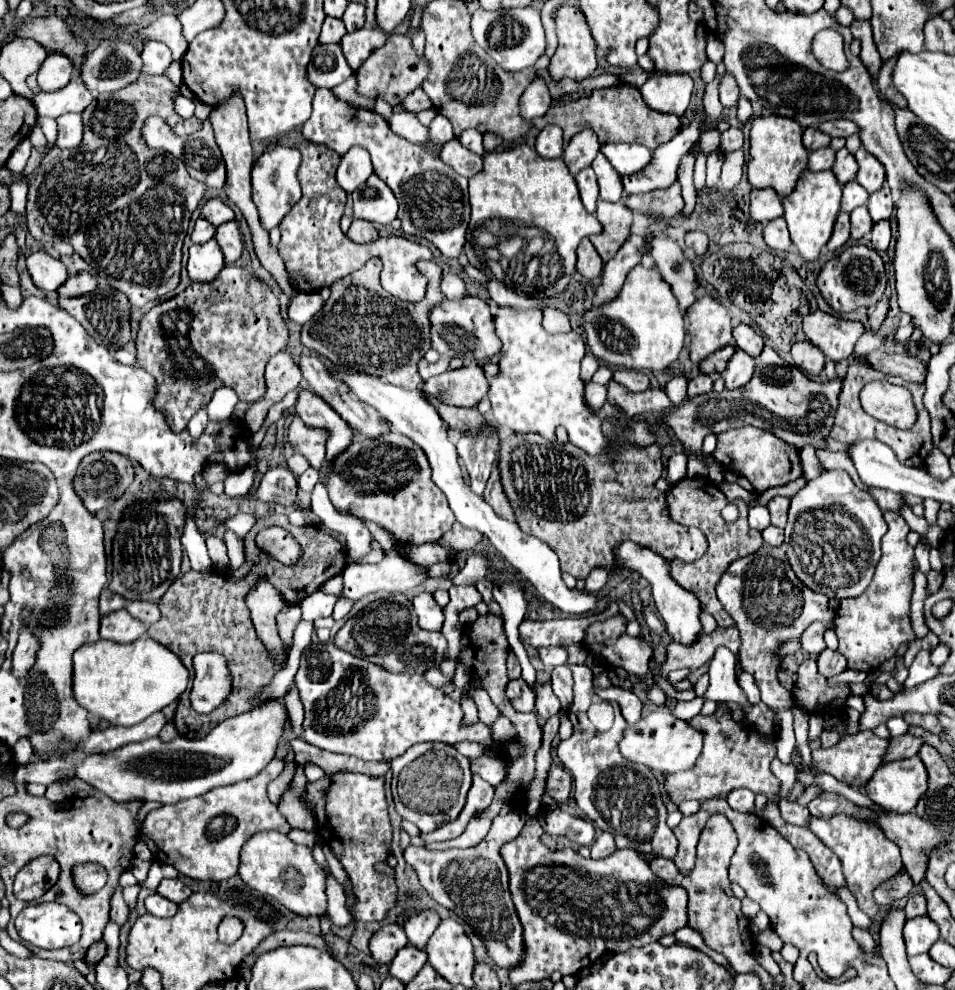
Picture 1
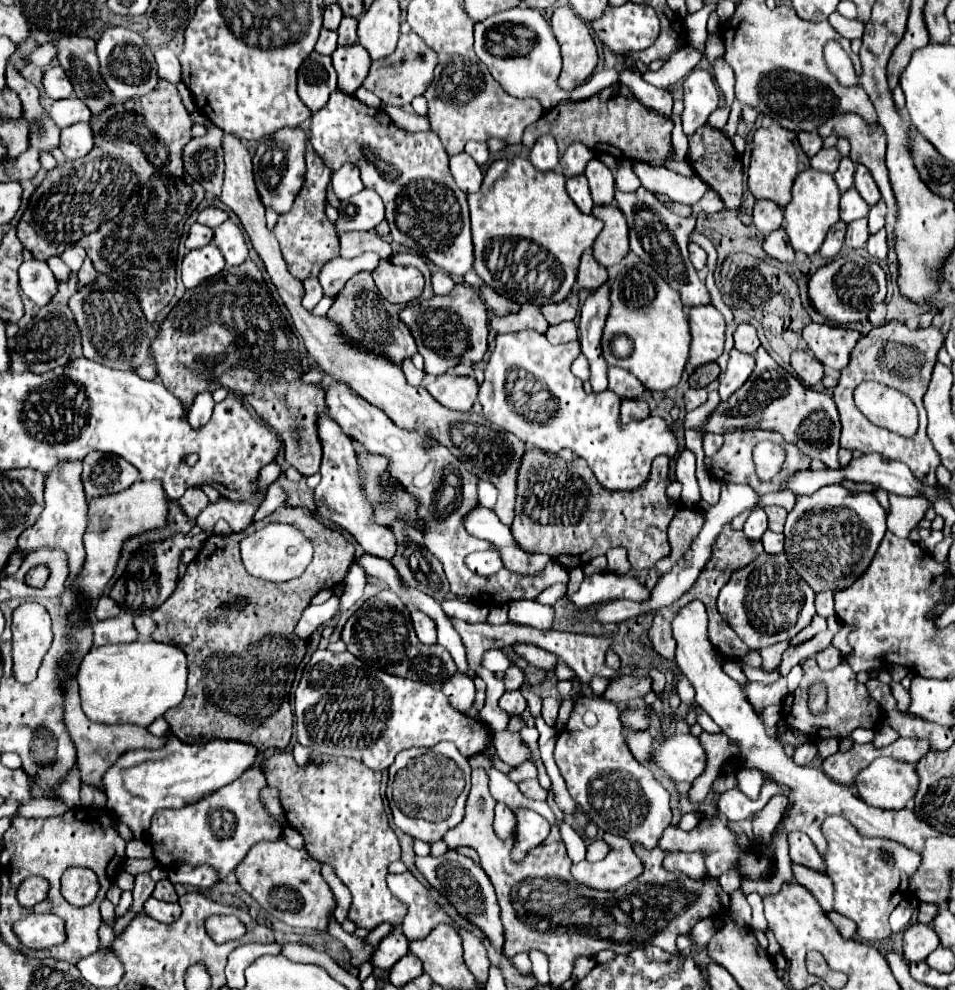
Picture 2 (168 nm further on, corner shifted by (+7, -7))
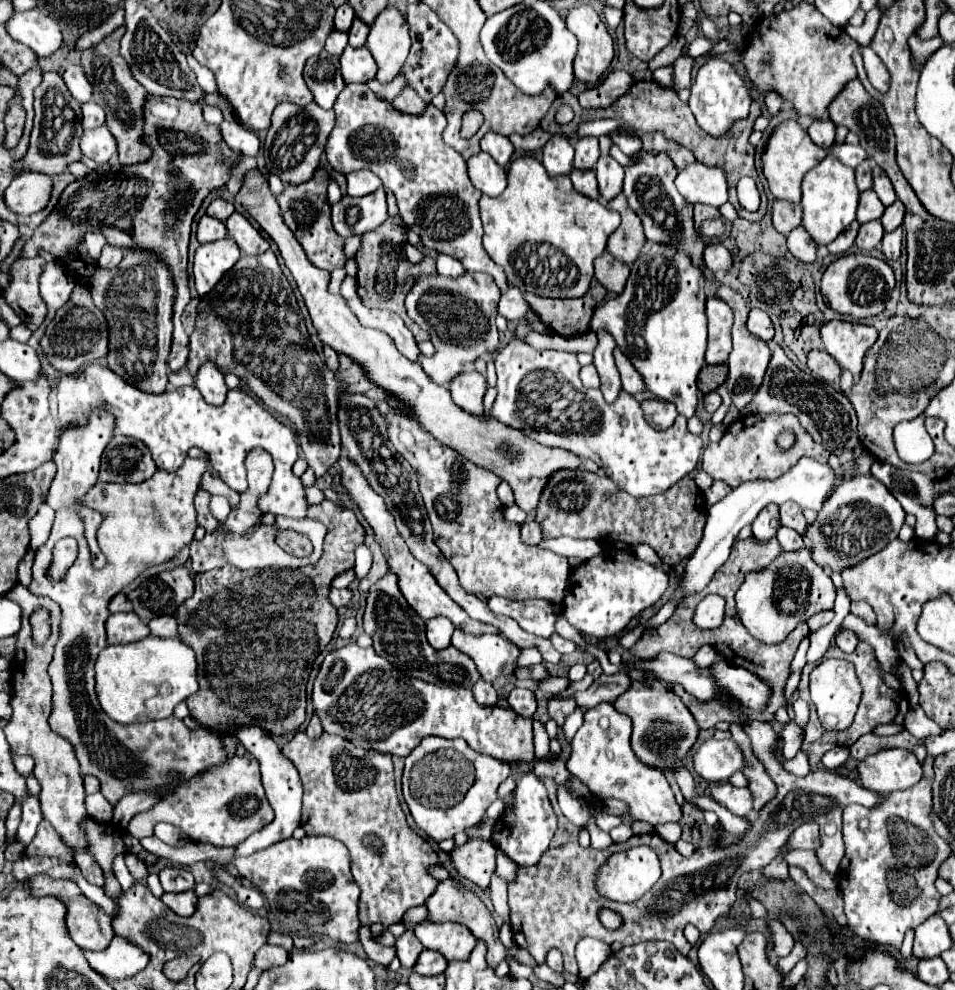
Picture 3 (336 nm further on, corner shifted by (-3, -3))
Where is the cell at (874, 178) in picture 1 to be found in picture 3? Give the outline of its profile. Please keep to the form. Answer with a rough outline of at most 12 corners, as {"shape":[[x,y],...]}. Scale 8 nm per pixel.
{"shape":[[873,167],[873,191],[885,205],[897,199],[889,177]]}

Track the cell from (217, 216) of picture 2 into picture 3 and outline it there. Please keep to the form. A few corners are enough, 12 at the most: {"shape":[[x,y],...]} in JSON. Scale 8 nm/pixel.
{"shape":[[215,199],[207,215],[225,221],[233,211],[229,201]]}

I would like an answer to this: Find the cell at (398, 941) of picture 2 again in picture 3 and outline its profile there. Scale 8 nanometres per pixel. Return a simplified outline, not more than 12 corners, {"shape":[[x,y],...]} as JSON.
{"shape":[[413,931],[397,937],[401,967],[411,969],[423,951]]}

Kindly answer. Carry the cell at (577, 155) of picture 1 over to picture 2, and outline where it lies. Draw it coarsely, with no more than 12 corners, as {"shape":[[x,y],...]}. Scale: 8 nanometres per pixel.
{"shape":[[573,143],[561,155],[565,177],[581,175],[593,159],[583,143]]}

